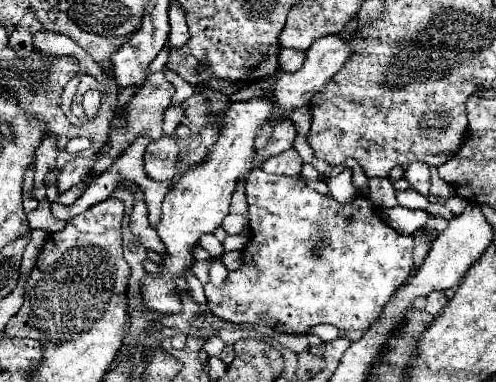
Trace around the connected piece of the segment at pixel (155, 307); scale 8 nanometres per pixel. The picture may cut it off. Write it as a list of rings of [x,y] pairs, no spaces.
[[[273,96],[269,100],[233,102],[223,116],[225,124],[221,126],[219,140],[211,148],[207,160],[197,168],[187,170],[179,178],[179,182],[175,182],[171,192],[165,196],[161,220],[155,228],[161,242],[165,244],[165,254],[163,254],[163,262],[159,264],[159,272],[147,274],[139,282],[143,308],[159,314],[179,314],[183,310],[175,280],[179,276],[185,276],[185,272],[193,268],[195,262],[187,262],[187,254],[193,254],[193,250],[199,246],[199,238],[203,234],[213,234],[215,228],[219,228],[223,218],[229,214],[231,194],[237,188],[237,180],[251,170],[251,162],[255,154],[253,142],[259,132],[259,124],[267,124],[273,110],[275,110]]]

